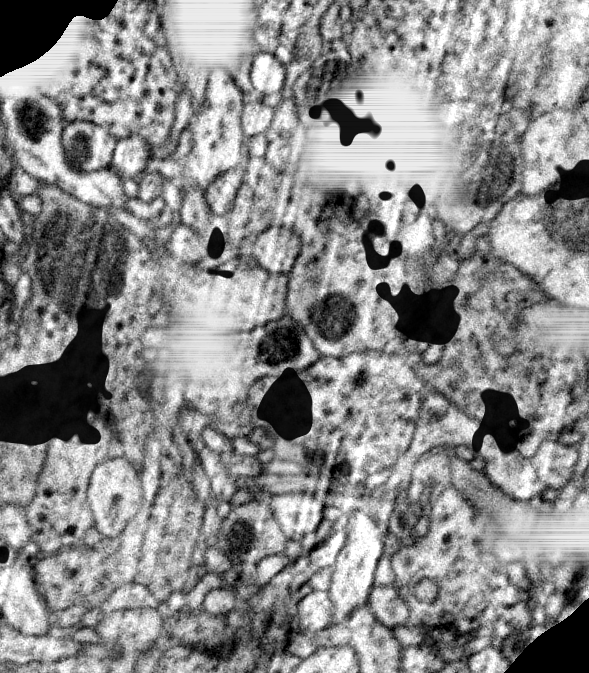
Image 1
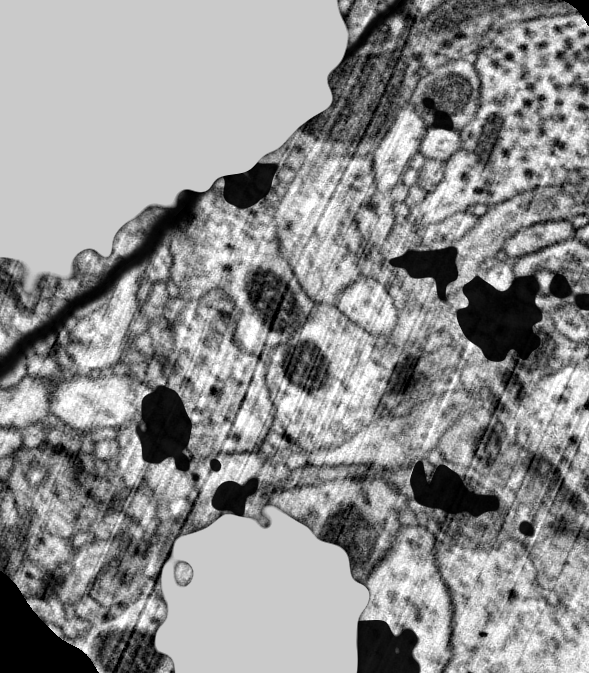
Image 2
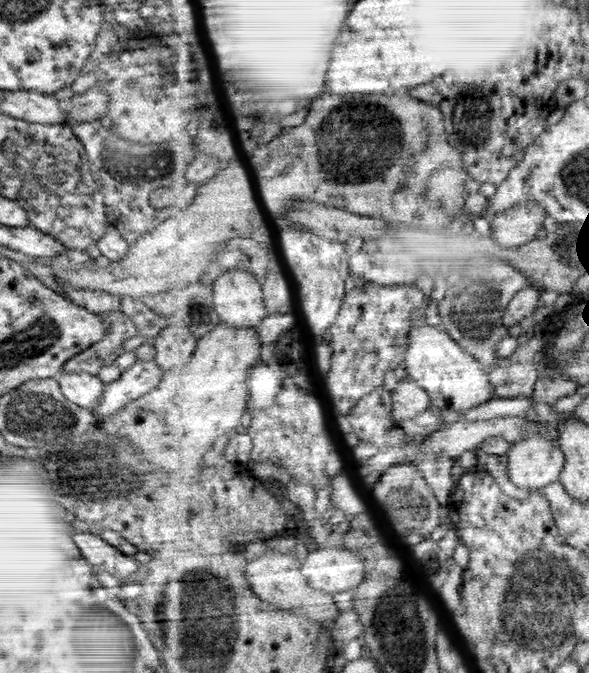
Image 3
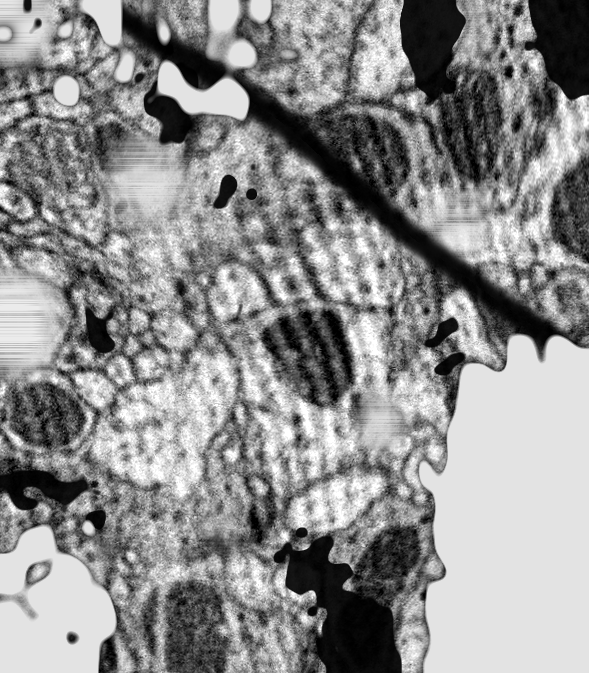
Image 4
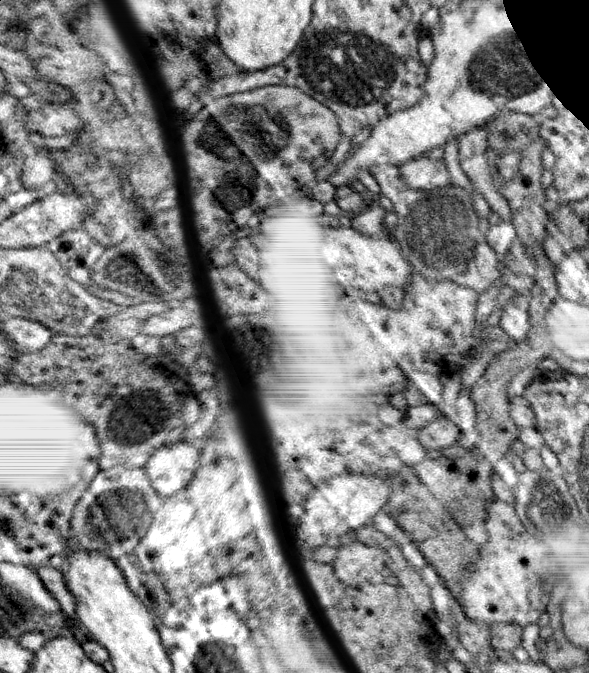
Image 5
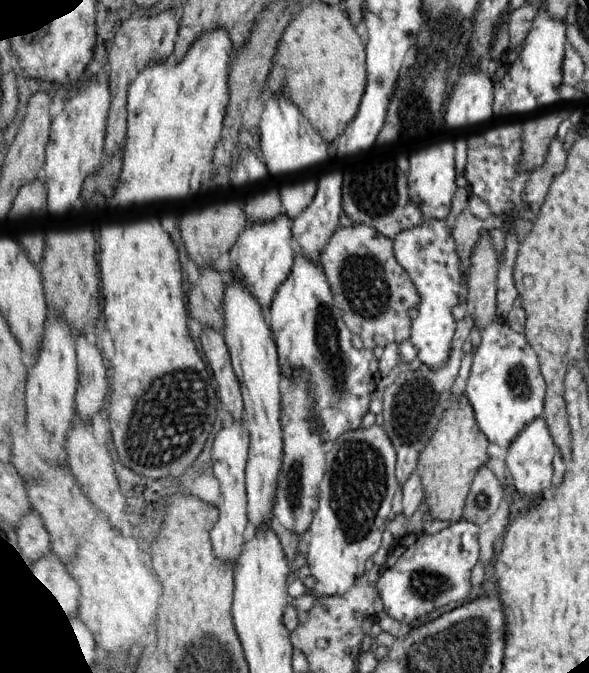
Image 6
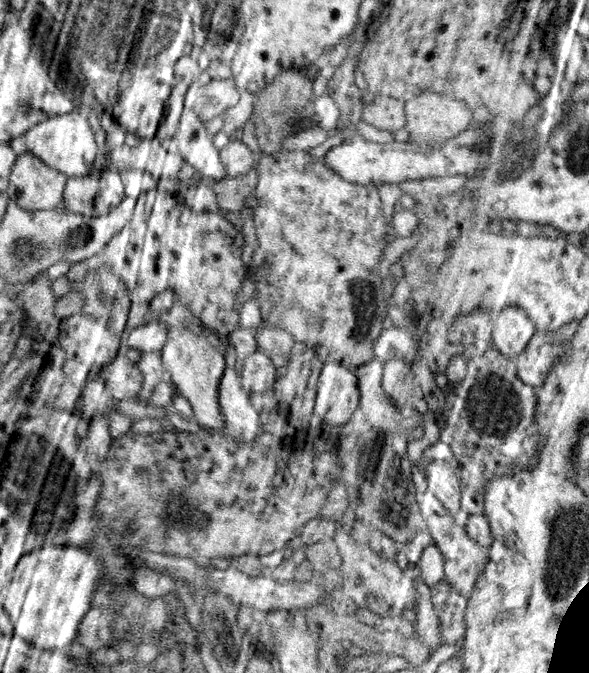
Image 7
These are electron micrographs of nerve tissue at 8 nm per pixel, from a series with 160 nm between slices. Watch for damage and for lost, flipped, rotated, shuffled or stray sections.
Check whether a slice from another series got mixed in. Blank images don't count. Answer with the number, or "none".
6

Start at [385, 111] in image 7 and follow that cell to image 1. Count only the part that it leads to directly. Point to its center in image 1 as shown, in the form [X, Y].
[116, 495]

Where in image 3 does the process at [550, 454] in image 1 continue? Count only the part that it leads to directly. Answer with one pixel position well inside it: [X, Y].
[518, 226]

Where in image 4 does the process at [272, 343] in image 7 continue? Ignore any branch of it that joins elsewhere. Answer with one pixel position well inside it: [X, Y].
[284, 270]

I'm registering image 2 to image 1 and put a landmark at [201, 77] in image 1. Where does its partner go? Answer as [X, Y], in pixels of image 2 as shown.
[538, 215]

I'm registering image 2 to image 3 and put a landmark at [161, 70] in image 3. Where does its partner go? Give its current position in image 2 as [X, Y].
[567, 444]

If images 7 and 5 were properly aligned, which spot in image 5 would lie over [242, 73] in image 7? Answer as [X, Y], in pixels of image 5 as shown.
[501, 498]

